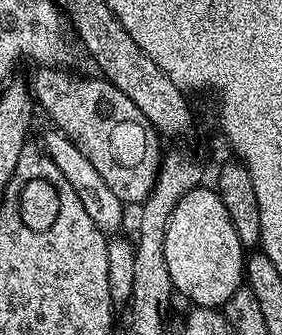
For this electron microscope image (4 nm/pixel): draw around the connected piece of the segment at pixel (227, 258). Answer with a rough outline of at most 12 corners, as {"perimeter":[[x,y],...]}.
{"perimeter":[[213,187],[188,190],[164,258],[179,297],[221,309],[244,249]]}

